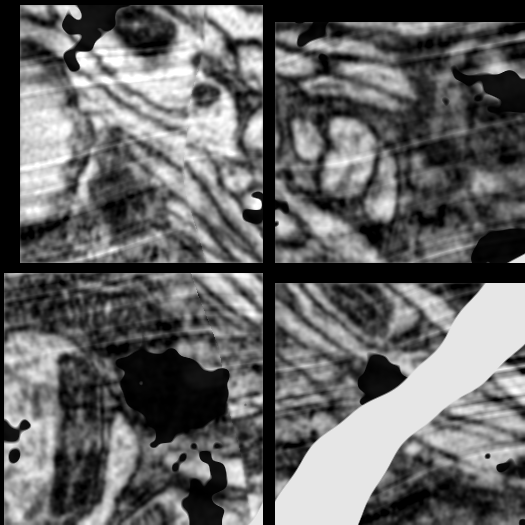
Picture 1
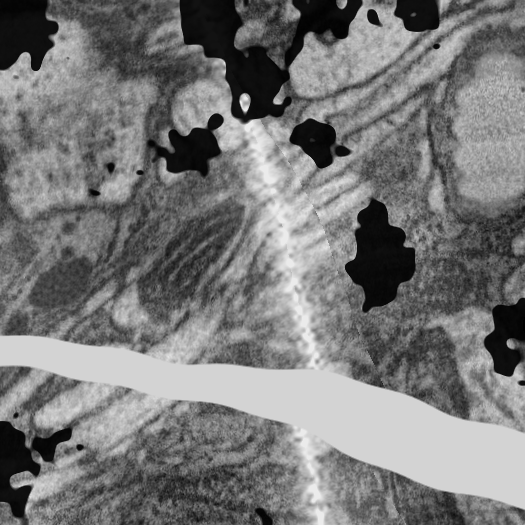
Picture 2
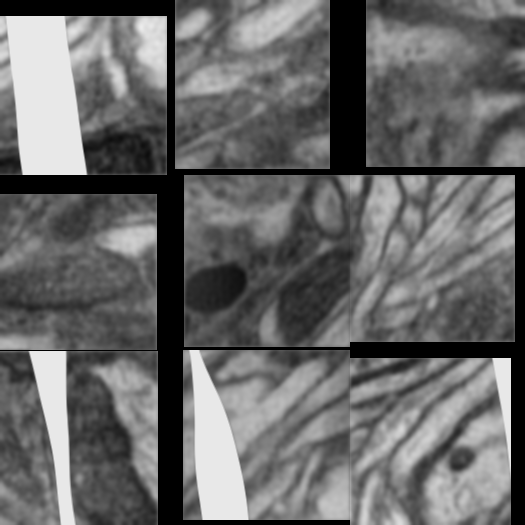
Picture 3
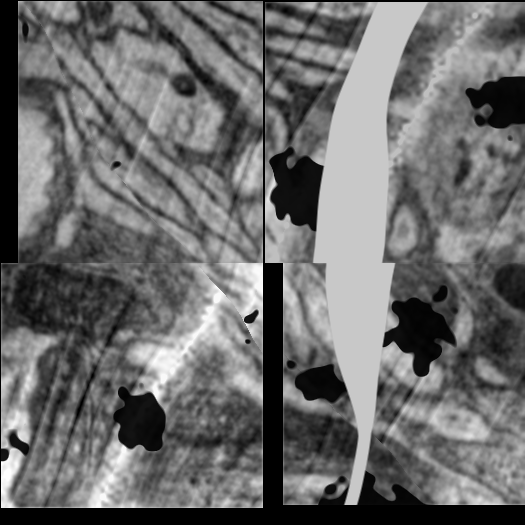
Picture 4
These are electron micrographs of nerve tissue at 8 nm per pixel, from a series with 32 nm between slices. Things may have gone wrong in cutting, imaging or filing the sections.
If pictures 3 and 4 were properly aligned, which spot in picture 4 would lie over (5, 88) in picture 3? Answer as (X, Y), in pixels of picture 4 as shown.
(127, 225)

